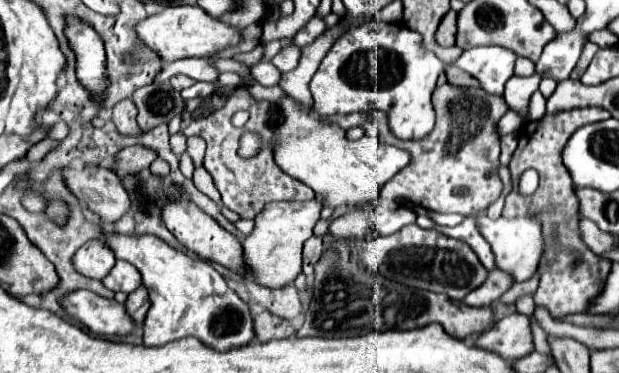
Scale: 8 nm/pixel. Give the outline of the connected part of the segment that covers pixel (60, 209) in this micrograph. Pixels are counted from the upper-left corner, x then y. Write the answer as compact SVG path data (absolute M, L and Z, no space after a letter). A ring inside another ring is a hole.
M50 203L48 205L48 215L56 221L56 223L64 223L66 221L66 215L68 215L68 209L64 203Z

